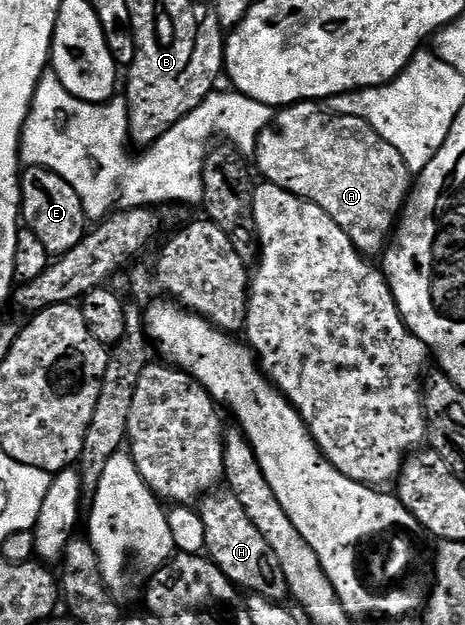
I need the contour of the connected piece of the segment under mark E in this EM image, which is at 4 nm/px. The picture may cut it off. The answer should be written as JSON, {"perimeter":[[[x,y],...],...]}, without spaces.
{"perimeter":[[[27,167],[20,176],[22,182],[22,210],[20,220],[23,225],[40,242],[44,242],[44,250],[50,252],[51,257],[63,256],[72,250],[88,231],[88,221],[84,214],[84,206],[80,202],[80,194],[60,174],[47,168]]]}

